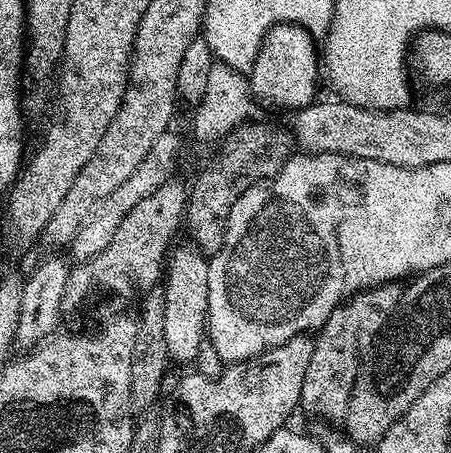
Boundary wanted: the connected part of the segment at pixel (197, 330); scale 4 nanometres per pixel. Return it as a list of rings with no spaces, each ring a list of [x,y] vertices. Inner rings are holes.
[[[177,243],[166,257],[166,271],[162,276],[164,313],[166,314],[166,346],[173,361],[188,364],[206,344],[208,299],[210,298],[209,257],[191,243]]]

